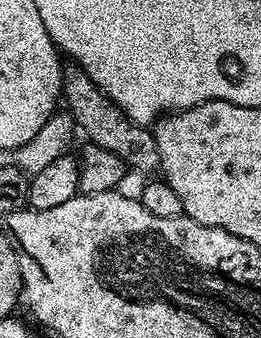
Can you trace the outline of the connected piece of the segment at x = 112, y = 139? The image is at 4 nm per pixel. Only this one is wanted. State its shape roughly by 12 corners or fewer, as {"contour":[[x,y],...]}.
{"contour":[[84,69],[63,75],[66,112],[128,170],[159,169],[155,134],[133,123]]}

